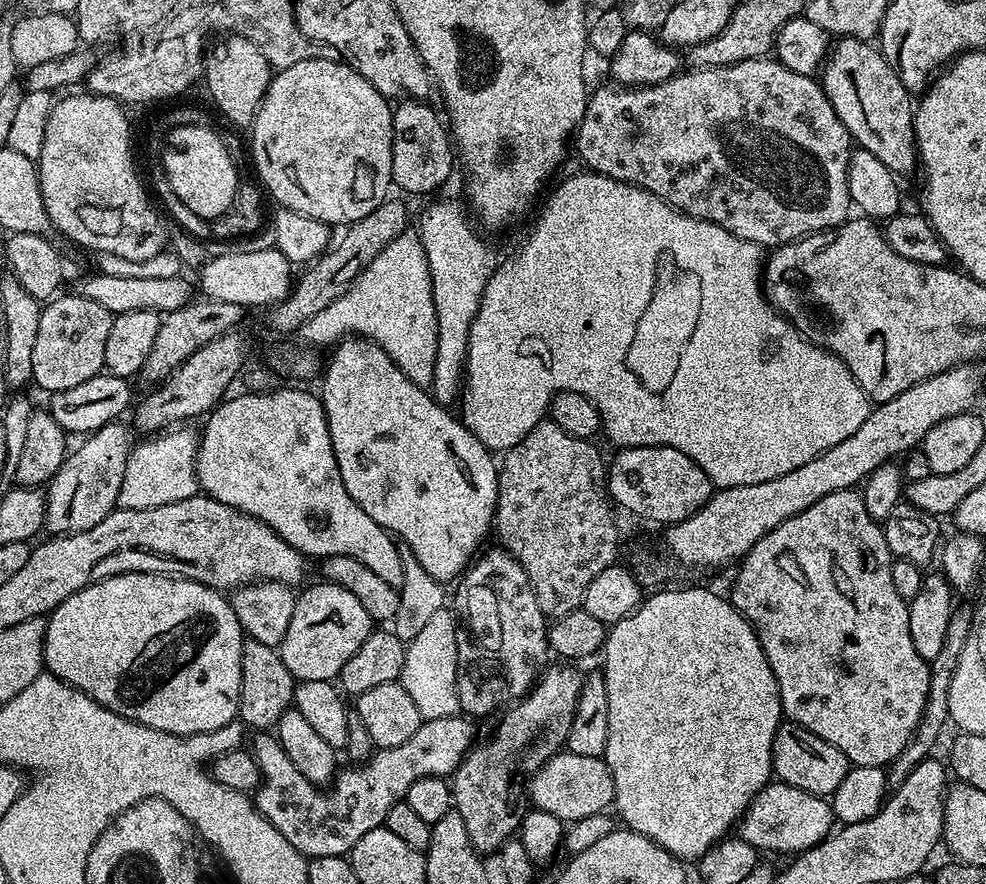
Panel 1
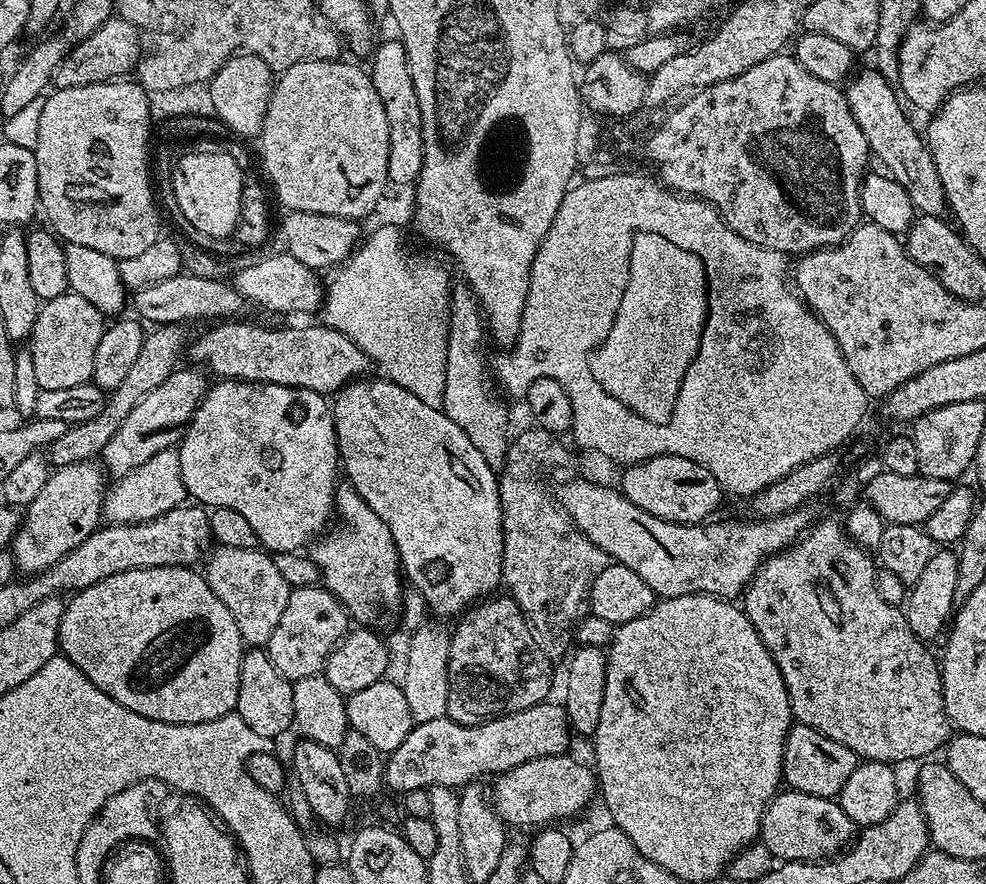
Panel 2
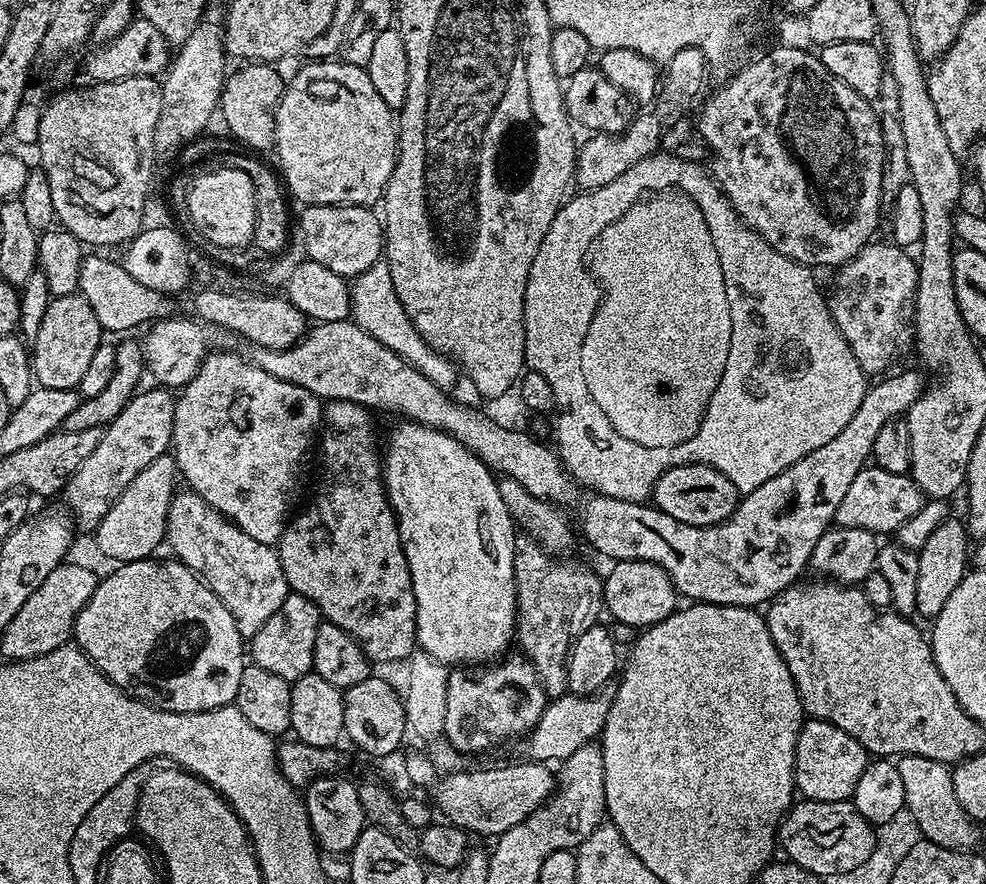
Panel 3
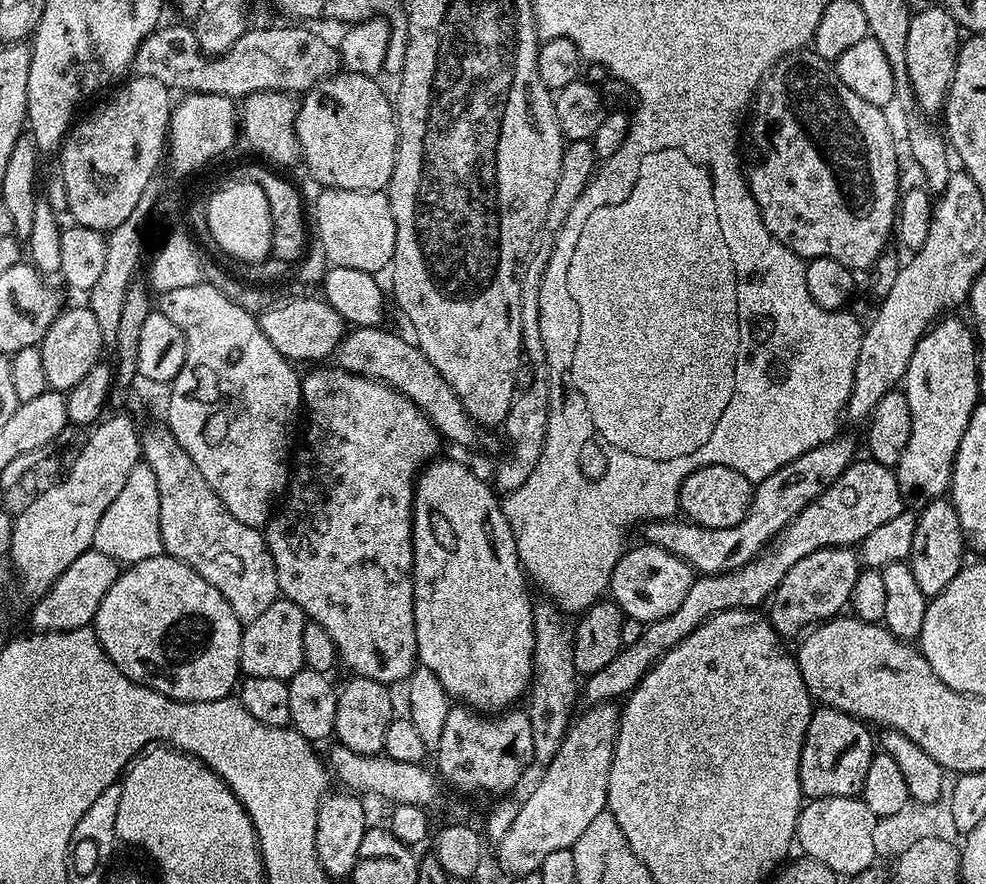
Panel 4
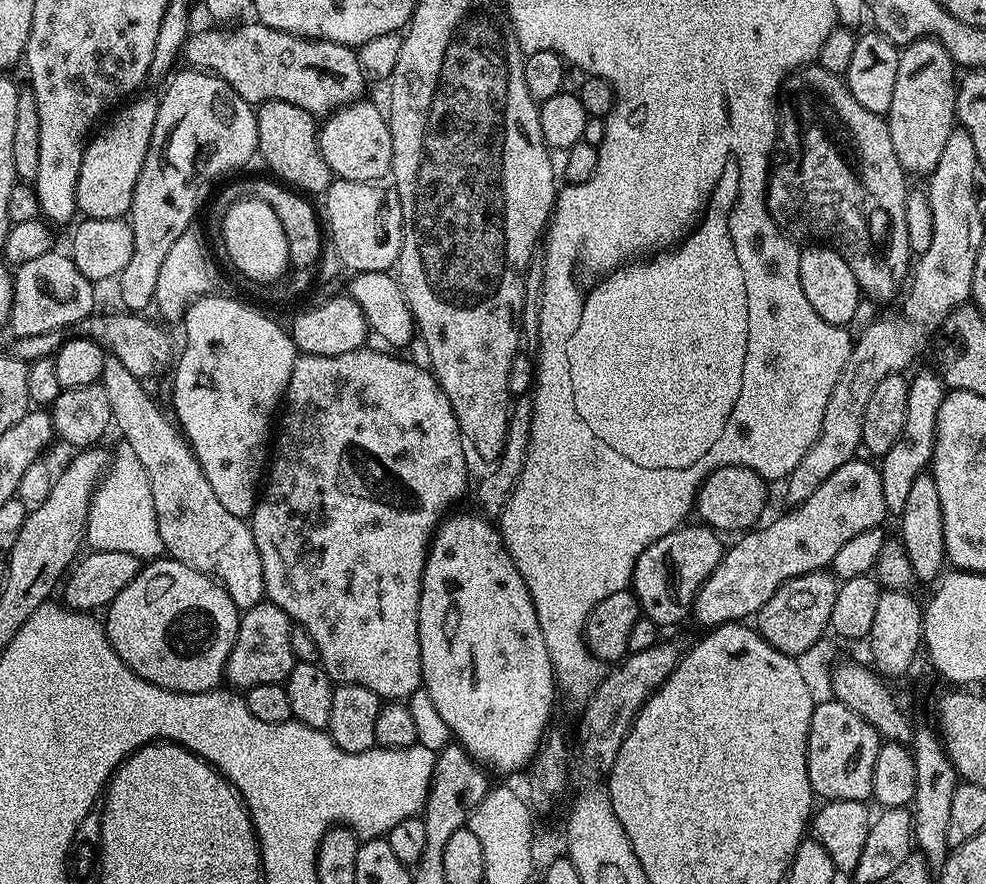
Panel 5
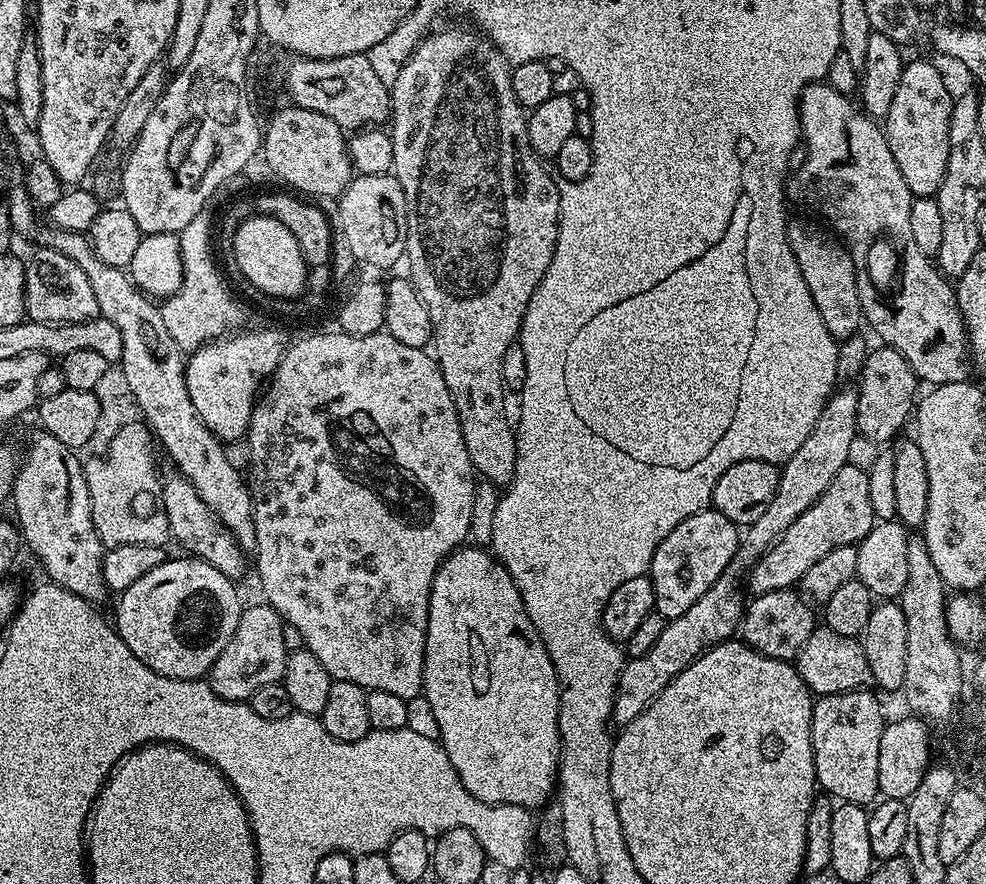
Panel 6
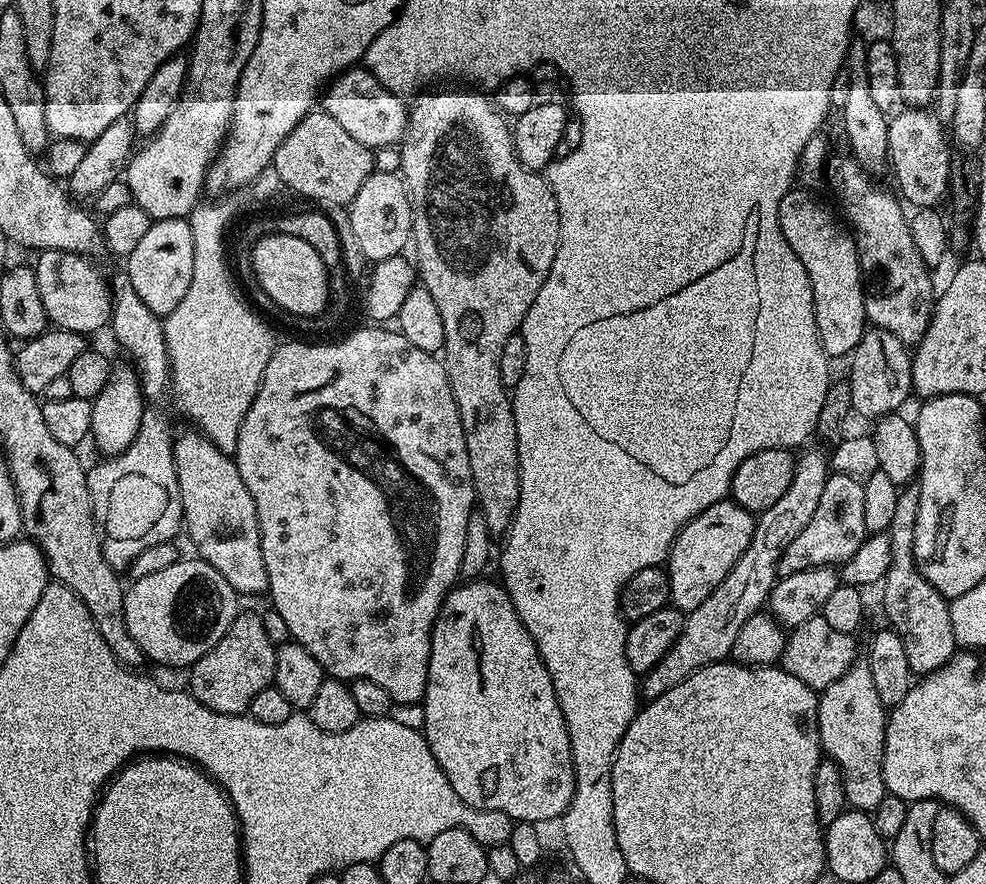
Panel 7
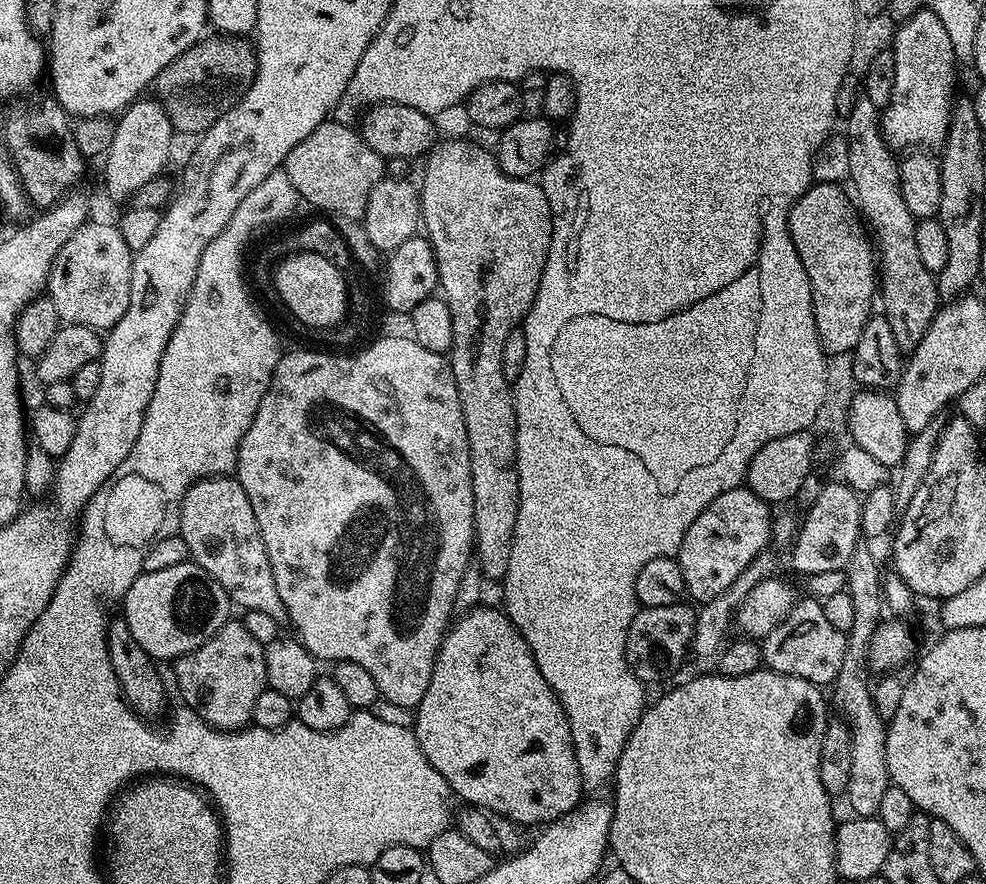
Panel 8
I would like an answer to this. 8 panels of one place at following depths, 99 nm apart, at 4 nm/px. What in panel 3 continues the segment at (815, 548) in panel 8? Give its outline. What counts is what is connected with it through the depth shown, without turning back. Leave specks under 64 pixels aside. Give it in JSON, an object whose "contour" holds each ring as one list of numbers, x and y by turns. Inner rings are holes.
{"contour":[[866,466,846,489,846,495,836,511,835,523,841,528,861,528,877,534,895,534,902,522,914,518,914,514,922,510,925,499,923,490,914,483,911,475,890,474,890,470],[603,684,591,696,574,696,565,694,549,699,544,707,542,718,533,726,523,741,528,751,527,759,532,762,562,762,586,744,591,744,603,733,606,726,606,714,610,714,610,706,614,702,616,684]]}

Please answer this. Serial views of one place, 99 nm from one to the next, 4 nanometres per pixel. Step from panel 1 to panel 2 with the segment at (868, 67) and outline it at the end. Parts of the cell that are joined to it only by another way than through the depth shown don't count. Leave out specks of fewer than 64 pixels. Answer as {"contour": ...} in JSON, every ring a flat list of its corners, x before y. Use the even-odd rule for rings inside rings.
{"contour":[[878,71,859,72,847,81,846,95,850,110,854,114,854,122,858,122,858,126,862,126,862,134,866,134,869,153,875,159,877,156,884,163,883,171,892,176,898,186,906,190,906,194,910,194,912,207,919,215,947,217,950,209,946,190,938,178,938,166,921,129,919,132,908,121,908,116,904,113,905,105,894,84]]}

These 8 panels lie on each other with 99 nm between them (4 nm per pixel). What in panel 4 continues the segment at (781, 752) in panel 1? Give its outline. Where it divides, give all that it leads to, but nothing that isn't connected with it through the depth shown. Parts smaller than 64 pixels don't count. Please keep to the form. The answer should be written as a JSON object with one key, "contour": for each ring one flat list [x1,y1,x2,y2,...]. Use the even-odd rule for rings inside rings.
{"contour":[[817,707,810,718,800,755,801,793,808,798,860,796,874,755,874,736,868,731,870,728,865,721,833,708]]}

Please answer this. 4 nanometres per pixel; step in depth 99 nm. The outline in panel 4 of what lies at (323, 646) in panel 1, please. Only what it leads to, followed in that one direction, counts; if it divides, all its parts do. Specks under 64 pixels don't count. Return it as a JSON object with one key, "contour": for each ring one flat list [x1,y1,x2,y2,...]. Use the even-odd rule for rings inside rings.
{"contour":[[278,598,259,618,247,621,242,628,240,670,244,676,288,680,304,667,302,630,306,623,304,611,294,602]]}

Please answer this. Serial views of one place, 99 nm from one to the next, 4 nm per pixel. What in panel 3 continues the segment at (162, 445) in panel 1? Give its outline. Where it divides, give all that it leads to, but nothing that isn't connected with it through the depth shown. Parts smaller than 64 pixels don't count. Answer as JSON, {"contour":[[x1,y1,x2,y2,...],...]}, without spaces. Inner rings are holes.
{"contour":[[171,454,160,456,110,506,106,518,96,527,94,539,104,556,113,556,116,562,130,560,146,560,153,555,152,552,159,544,163,545,168,530,168,511,172,497,178,491,178,473,176,471,176,458]]}

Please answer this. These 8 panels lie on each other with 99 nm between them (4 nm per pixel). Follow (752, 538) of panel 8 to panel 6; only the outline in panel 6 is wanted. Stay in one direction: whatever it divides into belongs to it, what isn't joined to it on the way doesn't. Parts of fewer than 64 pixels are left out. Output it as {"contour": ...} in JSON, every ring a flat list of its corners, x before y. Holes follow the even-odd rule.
{"contour":[[709,506,703,512,686,518,658,546,652,559,650,575,656,598,656,612,665,621,678,618,718,582,718,578,730,566,736,551,740,549,742,532,737,524,730,522,726,514]]}

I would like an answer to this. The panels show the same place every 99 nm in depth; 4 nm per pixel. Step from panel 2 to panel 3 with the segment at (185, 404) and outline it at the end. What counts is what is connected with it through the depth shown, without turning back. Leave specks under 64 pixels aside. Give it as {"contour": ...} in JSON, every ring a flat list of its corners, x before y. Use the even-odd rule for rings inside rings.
{"contour":[[163,386,145,387,137,391,132,401,104,428,102,442,90,453,90,458,78,466,78,470,68,479,62,499,65,500,75,527,88,534,95,533,96,527,106,518,110,506,118,502,122,490,172,447,174,412,176,402,173,393]]}

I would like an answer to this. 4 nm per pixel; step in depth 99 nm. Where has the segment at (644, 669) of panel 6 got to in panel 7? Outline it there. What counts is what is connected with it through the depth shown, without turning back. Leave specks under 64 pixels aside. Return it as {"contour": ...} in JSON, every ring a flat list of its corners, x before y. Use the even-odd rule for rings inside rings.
{"contour":[[809,447,804,450,809,452,799,453,794,478,786,494,782,494,782,498,778,498,770,510,756,516,754,538,750,538,750,546,742,550,742,558,738,558,730,574,726,574,726,578,714,586,714,594,710,594,710,598,706,598,698,610,685,615,684,632,678,634,674,646,670,646,670,650,661,658,660,665,643,673,642,696,645,701,666,694,666,690,674,690,678,682,686,682,686,678,690,678,690,674,699,668,727,661,732,655,734,638,738,630,742,630,746,618,761,611,767,600,769,603,776,587,782,554,786,546,790,546,790,542,794,542,794,538,806,530,810,518,814,518,814,510,818,510,818,501,830,475,829,453,824,453,823,447,817,447]]}

